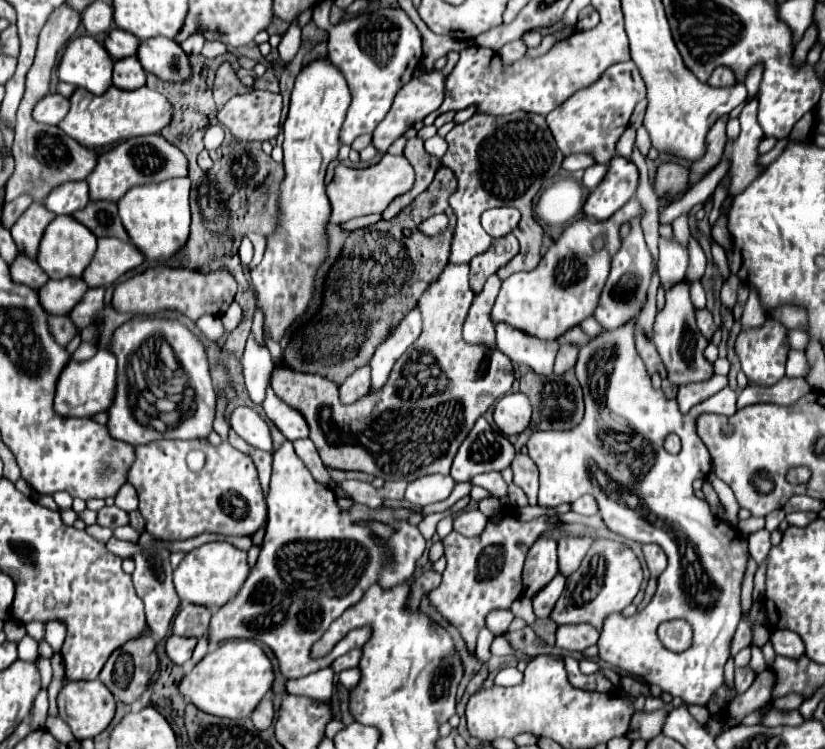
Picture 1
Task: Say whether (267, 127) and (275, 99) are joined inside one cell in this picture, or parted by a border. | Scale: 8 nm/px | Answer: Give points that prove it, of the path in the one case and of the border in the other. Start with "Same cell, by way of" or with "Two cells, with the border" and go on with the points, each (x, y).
Same cell, by way of (266, 119), (273, 109)

